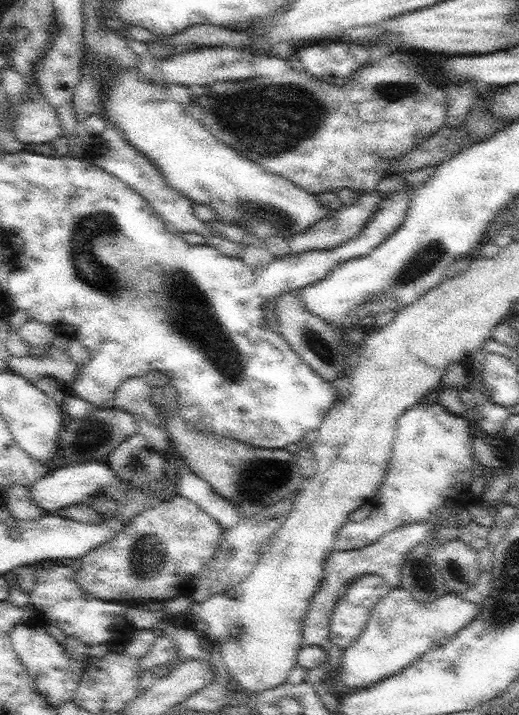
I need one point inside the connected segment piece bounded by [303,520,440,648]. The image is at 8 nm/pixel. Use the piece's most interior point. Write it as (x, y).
(385, 558)

